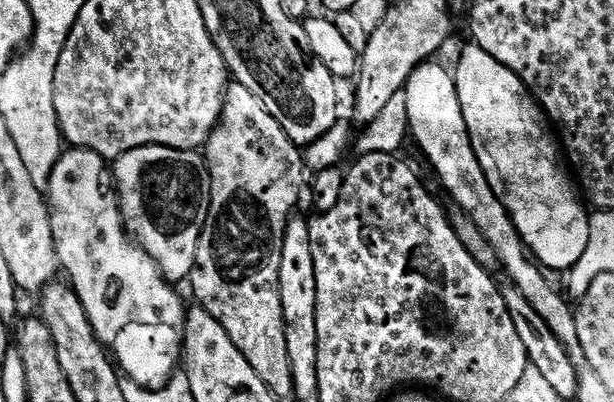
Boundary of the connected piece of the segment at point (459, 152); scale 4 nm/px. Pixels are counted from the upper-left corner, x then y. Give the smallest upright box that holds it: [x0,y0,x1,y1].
[401,63,575,335]

